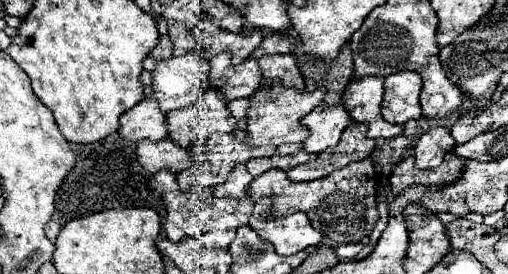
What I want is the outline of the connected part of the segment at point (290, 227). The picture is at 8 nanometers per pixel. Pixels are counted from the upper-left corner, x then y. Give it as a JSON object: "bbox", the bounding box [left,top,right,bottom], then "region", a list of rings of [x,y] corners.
{"bbox":[250,199,324,257],"region":[[[260,199],[254,205],[254,211],[250,215],[250,227],[258,231],[262,239],[268,239],[274,245],[276,253],[290,257],[310,245],[320,245],[324,235],[310,225],[306,213],[292,213],[282,219],[264,219],[262,213],[268,203],[270,199]]]}

